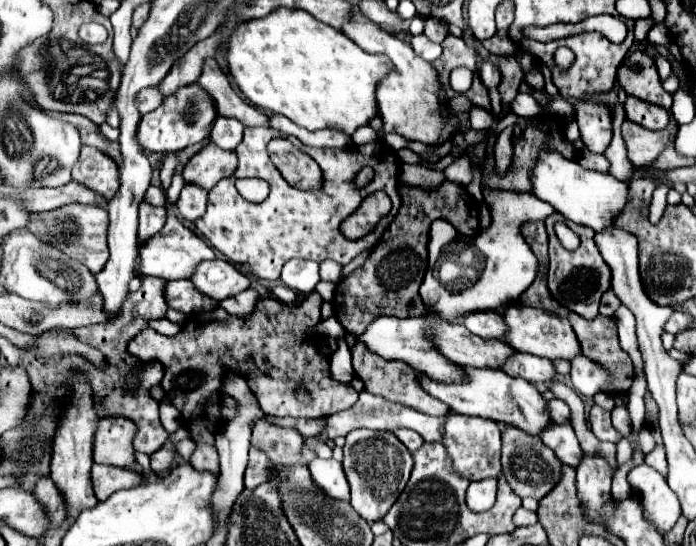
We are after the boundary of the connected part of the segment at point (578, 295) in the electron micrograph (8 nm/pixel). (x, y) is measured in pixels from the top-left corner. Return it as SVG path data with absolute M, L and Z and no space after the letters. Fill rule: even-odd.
M553 213L545 219L545 225L547 225L547 233L549 233L549 275L547 275L547 285L549 285L549 291L551 295L567 309L575 311L577 315L581 315L583 319L591 321L597 317L597 309L599 309L599 299L601 295L611 287L611 269L609 265L603 261L593 237L593 229L585 227L585 225L577 225L565 217L561 217L559 213ZM557 221L563 221L571 231L575 231L581 239L581 245L577 251L567 251L561 247L555 231L553 231L553 225Z

